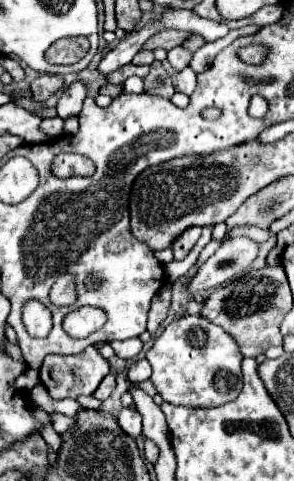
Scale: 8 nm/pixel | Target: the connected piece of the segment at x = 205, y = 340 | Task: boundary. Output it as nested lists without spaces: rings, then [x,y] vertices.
[[[183,316],[173,320],[147,352],[153,366],[151,380],[167,402],[183,406],[221,406],[239,396],[243,386],[241,352],[237,342],[203,316]]]

